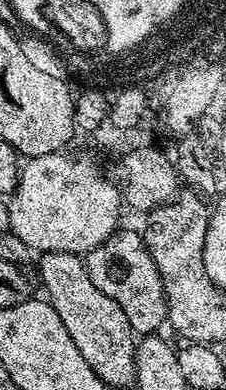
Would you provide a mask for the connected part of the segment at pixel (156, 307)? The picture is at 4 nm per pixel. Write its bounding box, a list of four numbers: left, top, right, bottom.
[85,229,167,336]

